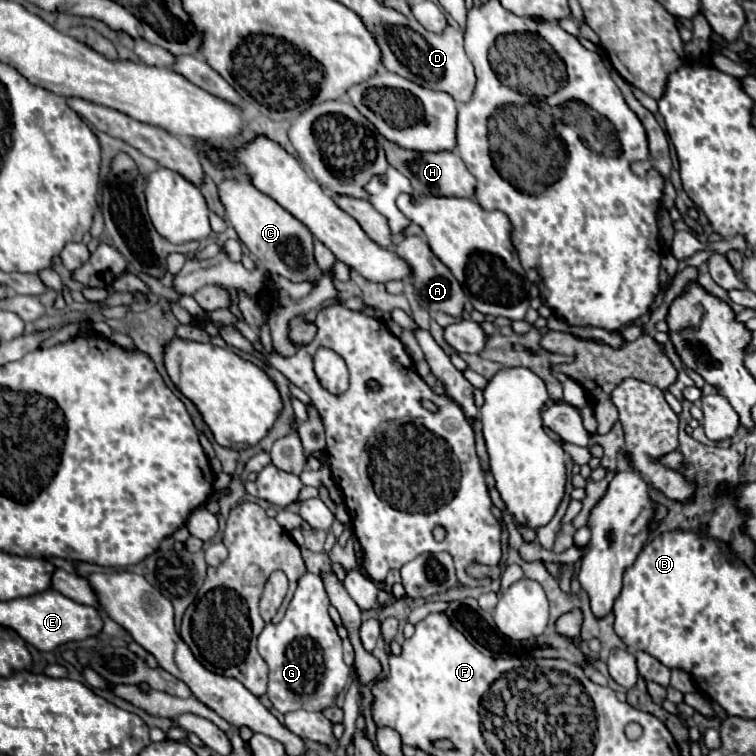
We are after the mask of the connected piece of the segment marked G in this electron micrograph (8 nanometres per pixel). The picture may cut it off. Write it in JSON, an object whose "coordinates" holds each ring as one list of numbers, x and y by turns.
{"coordinates":[[308,572,298,580,296,594,294,594,284,618,278,624,268,622,258,636,258,652,270,668,270,682,268,682,266,694,270,698,270,702,274,704,274,708,282,714,292,712,292,710,300,710,300,708,324,710,336,702,336,696,344,690,344,686,348,682,350,668,342,660,342,640,340,640,336,626,328,614,328,606,330,606,330,600,324,590,322,578]]}

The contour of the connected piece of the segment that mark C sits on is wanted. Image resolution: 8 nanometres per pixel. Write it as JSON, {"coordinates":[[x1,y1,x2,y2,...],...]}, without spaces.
{"coordinates":[[250,178,224,180,222,184,218,184,218,190,220,190,220,200,226,208,226,220,230,220,230,224,238,232,240,242,246,244,252,256,268,272,280,274,290,282,318,284,322,280,324,272,316,264,316,258,314,258,312,232,298,218,294,218,288,210,284,210,270,196,256,190,250,184]]}

